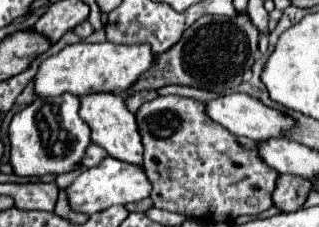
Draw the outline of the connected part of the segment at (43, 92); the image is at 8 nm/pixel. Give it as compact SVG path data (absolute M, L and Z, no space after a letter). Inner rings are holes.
M110 42L102 44L70 44L62 48L58 54L48 56L36 76L34 76L34 94L38 98L48 98L48 96L62 96L64 92L70 92L74 96L86 96L86 94L96 94L96 92L124 92L126 88L136 82L136 78L146 72L152 66L152 50L148 44L144 46L116 46Z

